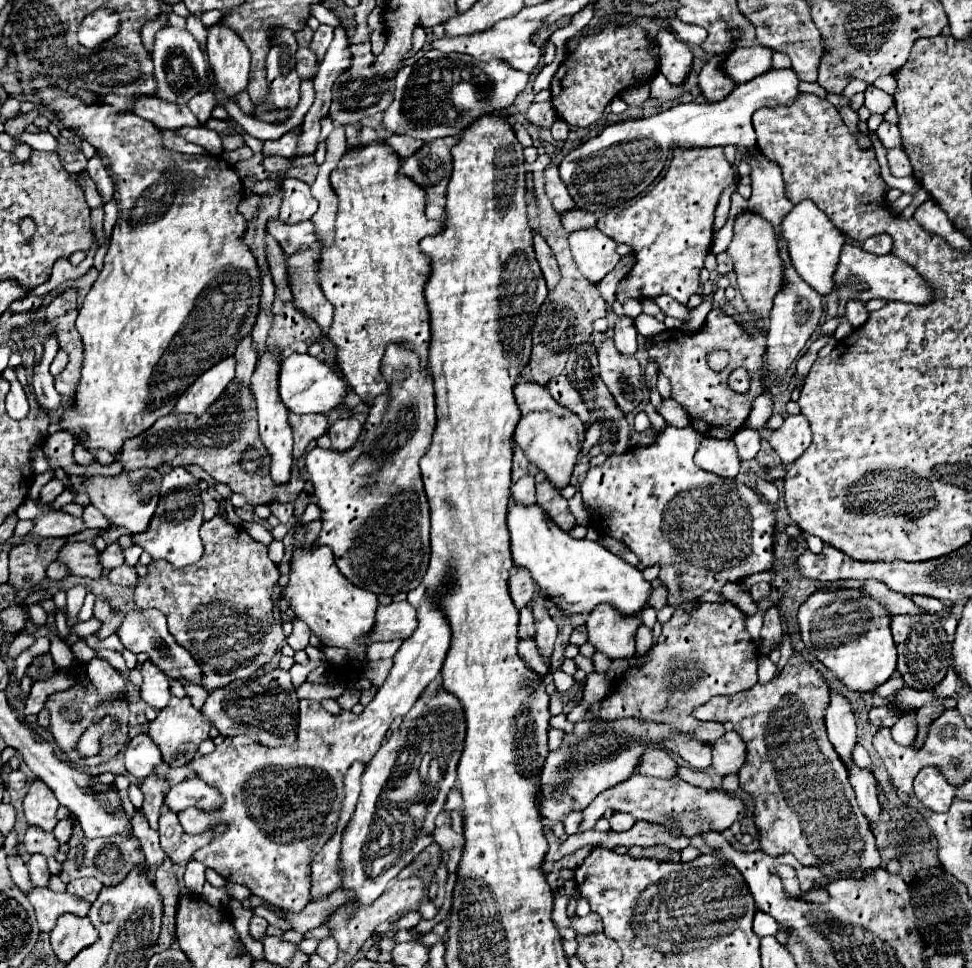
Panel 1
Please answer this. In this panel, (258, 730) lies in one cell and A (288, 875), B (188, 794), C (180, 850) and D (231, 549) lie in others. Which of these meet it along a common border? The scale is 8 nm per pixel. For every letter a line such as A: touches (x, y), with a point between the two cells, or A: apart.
A: touches (262, 741)
B: apart
C: apart
D: touches (234, 680)

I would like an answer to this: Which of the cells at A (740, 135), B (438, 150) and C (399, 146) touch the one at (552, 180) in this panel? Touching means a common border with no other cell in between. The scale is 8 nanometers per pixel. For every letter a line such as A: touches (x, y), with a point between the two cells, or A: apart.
A: touches (566, 187)
B: apart
C: apart

